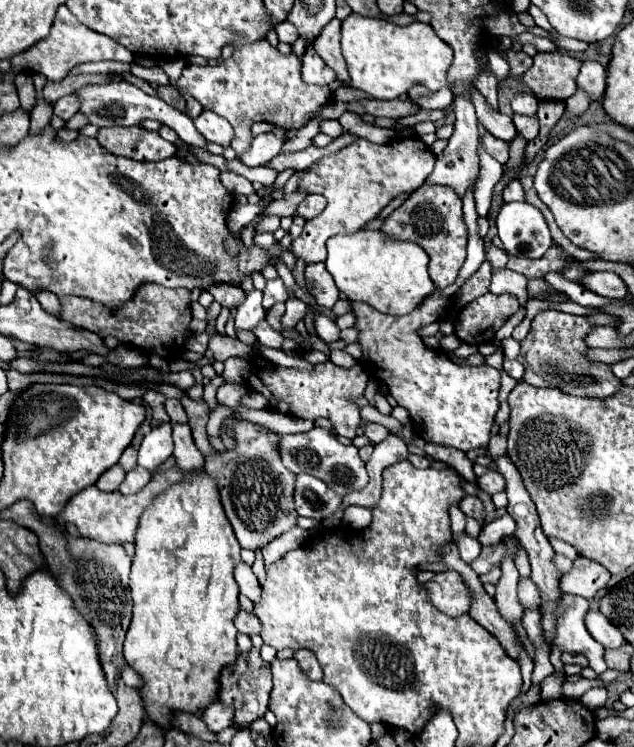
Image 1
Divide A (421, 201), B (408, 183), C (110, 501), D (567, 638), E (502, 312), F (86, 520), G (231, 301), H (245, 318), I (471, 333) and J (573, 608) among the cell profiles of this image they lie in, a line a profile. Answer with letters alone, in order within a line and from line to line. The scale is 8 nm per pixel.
A
B
C F
D J
E I
G
H

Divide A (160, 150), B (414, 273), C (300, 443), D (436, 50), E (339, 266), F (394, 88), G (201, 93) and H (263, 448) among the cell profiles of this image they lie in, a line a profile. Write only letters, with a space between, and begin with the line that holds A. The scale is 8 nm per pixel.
A
B E
C
D F
G
H

